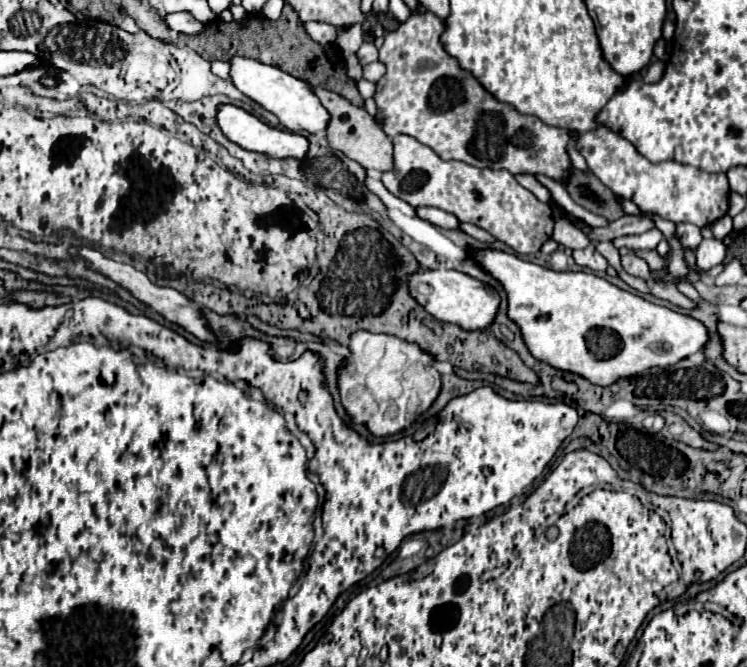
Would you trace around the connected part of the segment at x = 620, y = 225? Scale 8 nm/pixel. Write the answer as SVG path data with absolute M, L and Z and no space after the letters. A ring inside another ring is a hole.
M623 216L615 222L611 222L609 226L605 228L591 228L587 226L583 220L577 220L577 218L569 218L571 224L575 224L579 230L585 232L585 236L591 240L591 242L603 242L603 240L613 240L617 236L627 236L627 234L641 234L645 230L651 230L655 228L655 222L651 218L645 218L645 216Z

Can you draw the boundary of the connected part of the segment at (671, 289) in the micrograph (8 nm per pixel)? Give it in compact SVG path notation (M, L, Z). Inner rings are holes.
M651 282L651 294L653 296L657 296L657 298L661 298L661 300L667 300L667 302L671 302L671 304L675 304L675 306L681 306L681 308L693 308L695 306L695 302L693 300L689 300L687 296L683 296L677 288L675 288L675 284L673 282Z

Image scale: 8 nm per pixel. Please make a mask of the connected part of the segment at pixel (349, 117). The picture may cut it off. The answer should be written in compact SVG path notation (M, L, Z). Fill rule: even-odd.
M315 88L313 90L317 94L317 98L321 100L321 104L325 106L325 110L329 112L329 122L327 122L327 128L325 128L325 136L327 136L327 142L333 150L339 150L343 152L347 158L359 162L363 168L375 168L375 170L391 170L393 168L393 144L389 140L389 136L375 124L373 116L365 110L365 108L359 108L359 106L353 106L349 100L341 98L339 94L335 92L329 92L325 88Z

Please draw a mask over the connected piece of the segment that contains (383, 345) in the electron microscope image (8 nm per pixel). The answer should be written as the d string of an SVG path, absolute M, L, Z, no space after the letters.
M357 330L349 336L347 350L349 354L337 368L337 390L341 396L341 406L345 410L345 416L349 416L353 424L365 426L367 432L375 438L387 438L407 430L437 400L441 392L441 374L433 366L435 356L423 350L419 344L411 344L391 334L373 334L367 330Z

